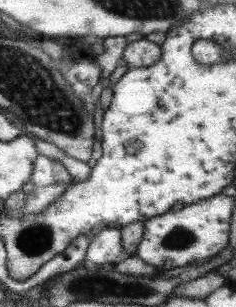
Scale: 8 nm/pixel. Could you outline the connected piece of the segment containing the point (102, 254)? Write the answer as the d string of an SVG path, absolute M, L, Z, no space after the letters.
M107 227L101 229L91 239L85 258L83 258L83 262L85 263L79 264L79 267L86 266L87 262L92 262L97 267L112 267L129 257L133 257L133 255L123 252L121 231Z

